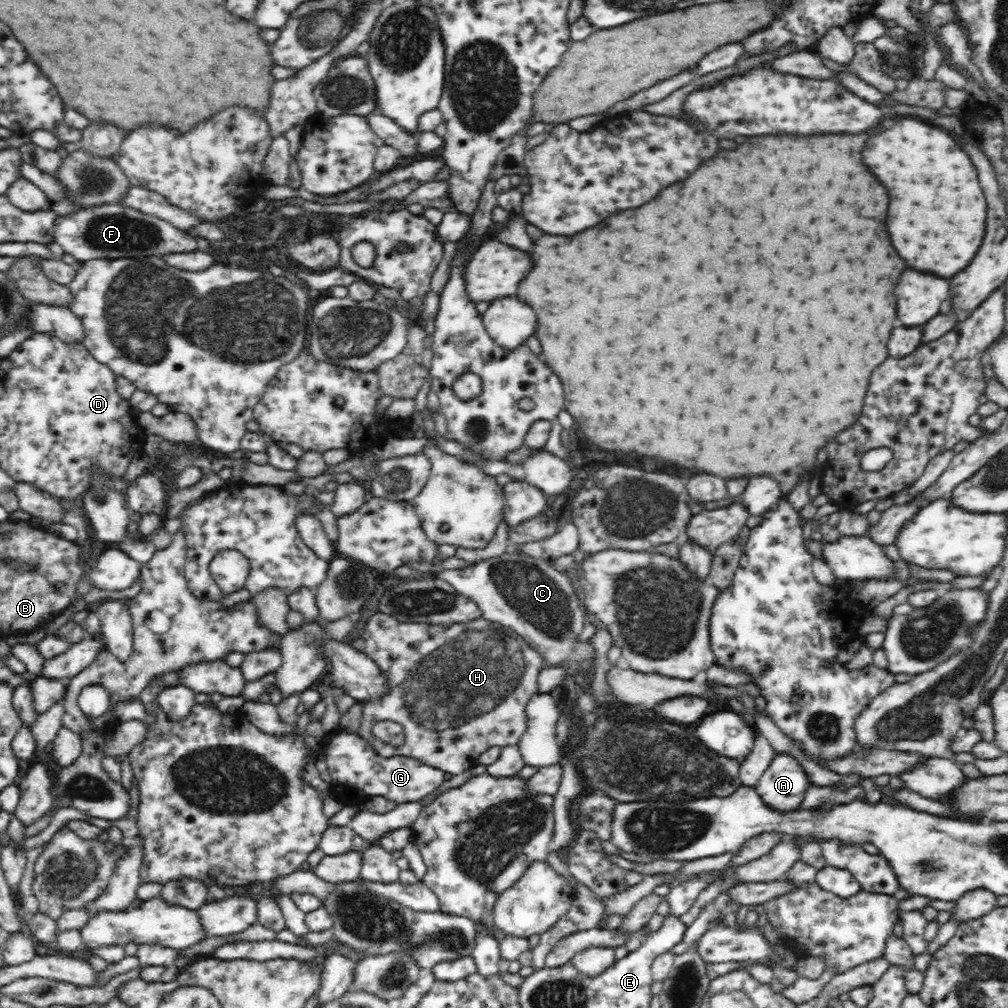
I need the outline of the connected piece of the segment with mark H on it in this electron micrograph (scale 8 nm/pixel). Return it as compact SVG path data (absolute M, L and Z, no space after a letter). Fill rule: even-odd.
M378 611L372 614L368 622L366 622L362 638L365 642L362 650L363 653L376 662L378 667L380 667L380 671L384 673L384 677L388 679L389 686L391 686L389 692L383 695L382 698L369 702L361 702L364 709L362 711L359 731L383 757L411 756L416 758L416 760L425 762L427 765L433 765L434 768L442 769L445 773L449 772L453 775L460 774L474 765L477 765L479 754L486 752L490 747L499 746L502 748L508 745L517 746L517 742L526 730L526 706L532 699L532 696L539 693L538 675L545 667L544 653L540 652L536 646L530 645L520 634L513 632L513 630L506 626L488 621L484 617L478 618L478 620L464 622L464 624L434 625L418 621L401 622L394 618L394 616ZM382 720L392 720L392 722L398 722L398 724L402 725L405 732L404 744L398 747L391 747L390 744L383 742L372 733L374 724L376 724L376 722L382 722Z

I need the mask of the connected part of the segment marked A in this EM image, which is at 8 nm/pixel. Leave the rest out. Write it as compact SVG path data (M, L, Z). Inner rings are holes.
M776 753L754 786L768 808L781 812L798 811L811 785L804 767L786 753Z

